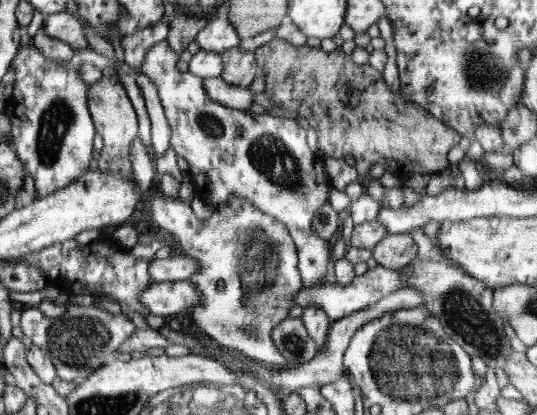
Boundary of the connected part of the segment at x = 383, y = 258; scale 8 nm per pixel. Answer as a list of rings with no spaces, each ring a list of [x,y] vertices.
[[[409,233],[385,235],[371,251],[378,265],[394,270],[408,266],[418,256],[418,246]]]

